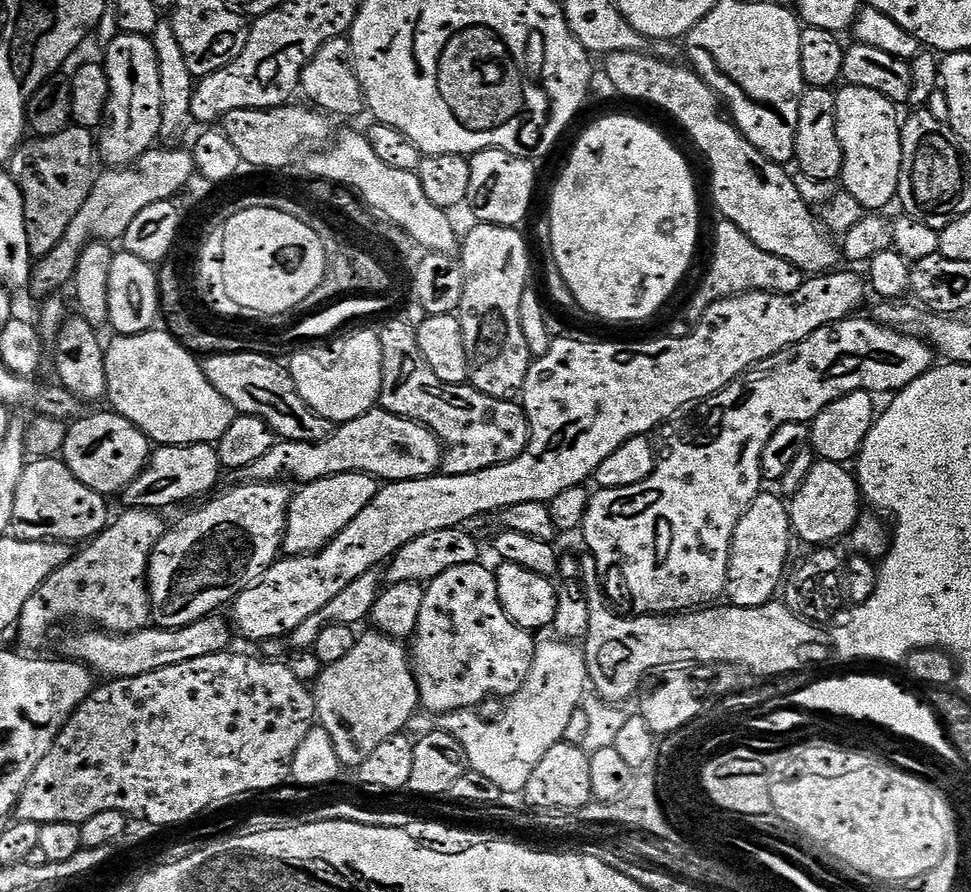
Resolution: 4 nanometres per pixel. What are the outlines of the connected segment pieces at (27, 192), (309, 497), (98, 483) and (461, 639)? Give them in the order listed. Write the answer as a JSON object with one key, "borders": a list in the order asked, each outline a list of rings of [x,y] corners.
{"borders":[[[[79,126],[63,128],[53,136],[36,136],[28,138],[17,148],[10,161],[10,175],[18,182],[22,190],[22,202],[26,206],[26,238],[30,242],[33,257],[39,258],[50,254],[58,242],[62,242],[62,234],[74,222],[74,214],[82,210],[82,202],[90,198],[90,190],[96,185],[98,175],[98,140],[89,129]]],[[[338,474],[330,478],[315,480],[303,485],[288,503],[288,525],[284,531],[283,551],[288,556],[310,556],[320,552],[339,532],[346,530],[358,514],[381,490],[375,476],[358,474]]],[[[115,410],[107,411],[96,412],[93,416],[84,414],[69,423],[62,459],[78,482],[90,486],[90,490],[105,498],[112,498],[115,492],[116,495],[123,493],[124,488],[142,474],[148,465],[150,441],[134,422]]],[[[484,562],[454,566],[425,587],[422,598],[422,614],[418,614],[416,635],[410,644],[411,668],[416,676],[419,707],[428,714],[451,714],[476,710],[479,704],[492,700],[495,696],[511,698],[526,682],[530,666],[534,666],[537,637],[519,628],[502,610],[498,598],[496,573]]]]}

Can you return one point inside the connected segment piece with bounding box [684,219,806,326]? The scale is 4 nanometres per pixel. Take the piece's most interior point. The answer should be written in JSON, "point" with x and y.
{"point":[737,266]}

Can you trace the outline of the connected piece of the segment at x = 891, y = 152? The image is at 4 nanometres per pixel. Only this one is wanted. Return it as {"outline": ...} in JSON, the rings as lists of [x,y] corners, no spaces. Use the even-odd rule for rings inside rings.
{"outline":[[[845,83],[836,92],[838,142],[842,142],[844,155],[840,180],[843,191],[853,196],[864,210],[884,210],[880,208],[897,199],[898,178],[902,170],[902,116],[896,112],[899,112],[897,105],[878,94],[878,90]]]}

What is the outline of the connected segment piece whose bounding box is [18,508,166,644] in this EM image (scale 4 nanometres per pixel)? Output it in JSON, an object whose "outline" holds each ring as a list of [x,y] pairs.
{"outline":[[[133,508],[124,510],[120,517],[113,519],[108,527],[96,537],[95,540],[87,541],[84,548],[75,553],[66,566],[54,570],[34,594],[30,594],[30,599],[26,601],[26,606],[22,606],[22,614],[18,625],[20,640],[24,644],[40,644],[48,636],[48,631],[55,624],[60,624],[63,620],[85,620],[85,625],[95,626],[105,632],[123,634],[125,632],[137,632],[149,627],[153,623],[152,603],[148,597],[148,563],[152,557],[152,551],[156,543],[164,537],[166,523],[159,511],[145,510],[143,508]]]}

